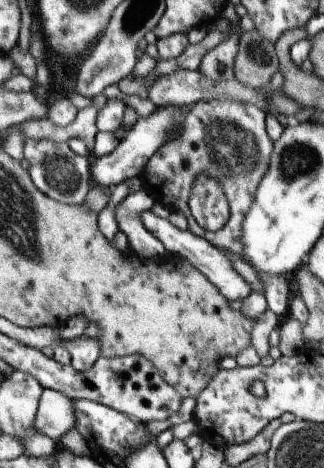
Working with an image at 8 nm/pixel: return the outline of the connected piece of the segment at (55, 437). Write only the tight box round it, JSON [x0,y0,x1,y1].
[34,389,74,442]

